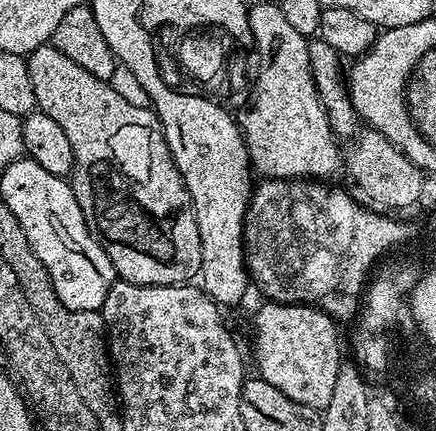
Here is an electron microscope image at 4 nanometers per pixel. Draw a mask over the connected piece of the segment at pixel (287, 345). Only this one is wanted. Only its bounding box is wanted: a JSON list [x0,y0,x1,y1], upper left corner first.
[253,303,343,411]

